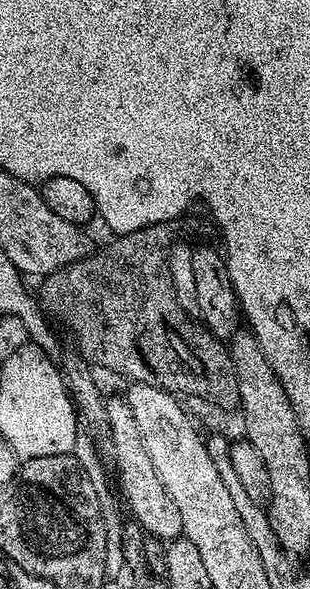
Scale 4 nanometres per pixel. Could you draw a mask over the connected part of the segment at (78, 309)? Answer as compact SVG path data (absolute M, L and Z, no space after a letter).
M156 223L126 235L117 235L110 247L94 250L84 259L58 266L40 280L40 306L50 320L58 319L69 330L75 351L94 368L106 367L122 375L125 381L146 383L155 389L171 391L178 397L190 395L213 407L236 412L241 406L239 377L235 377L235 365L228 346L198 326L177 300L169 268L169 250L175 242L173 229L170 224Z

